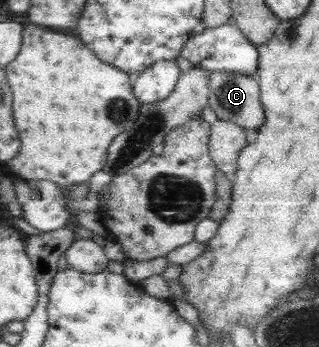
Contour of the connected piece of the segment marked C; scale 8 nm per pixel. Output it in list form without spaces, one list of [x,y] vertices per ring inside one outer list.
[[[211,72],[209,105],[218,115],[218,119],[241,125],[252,136],[260,133],[261,127],[267,122],[265,105],[261,102],[261,86],[258,77],[230,72]]]

